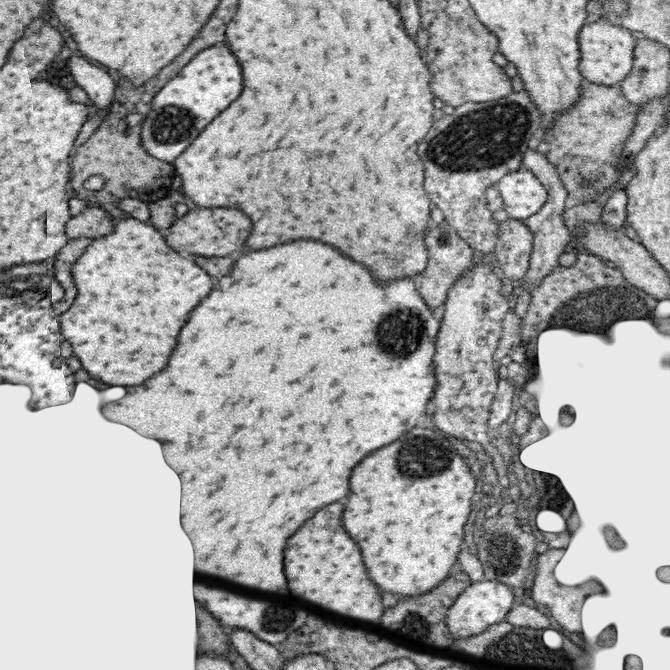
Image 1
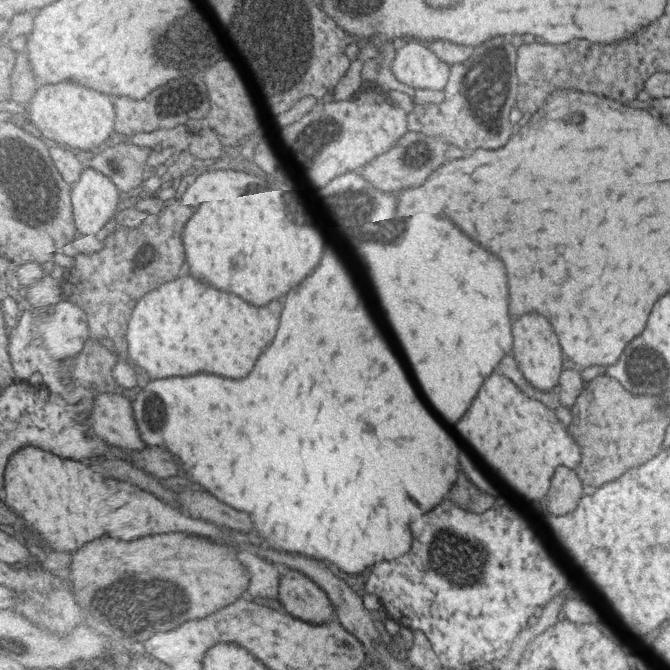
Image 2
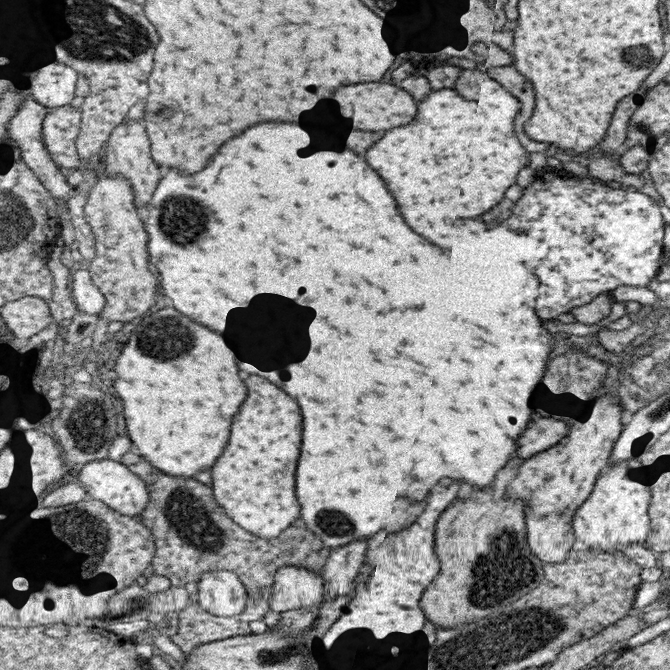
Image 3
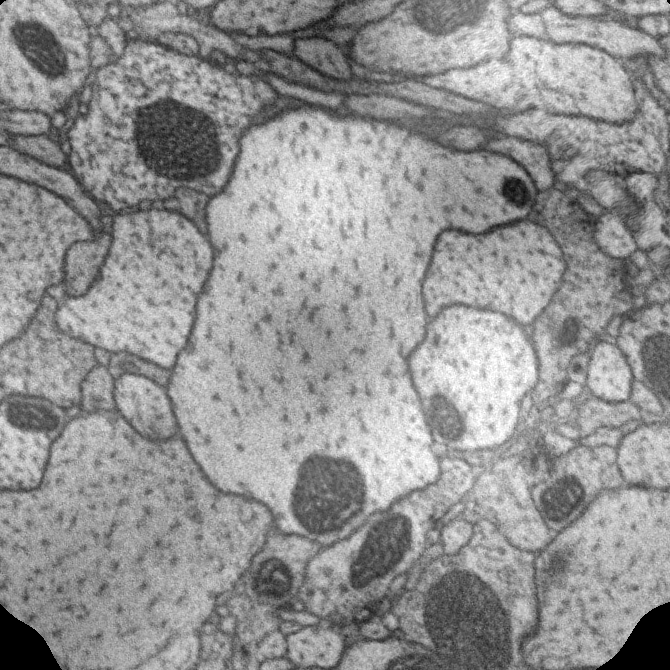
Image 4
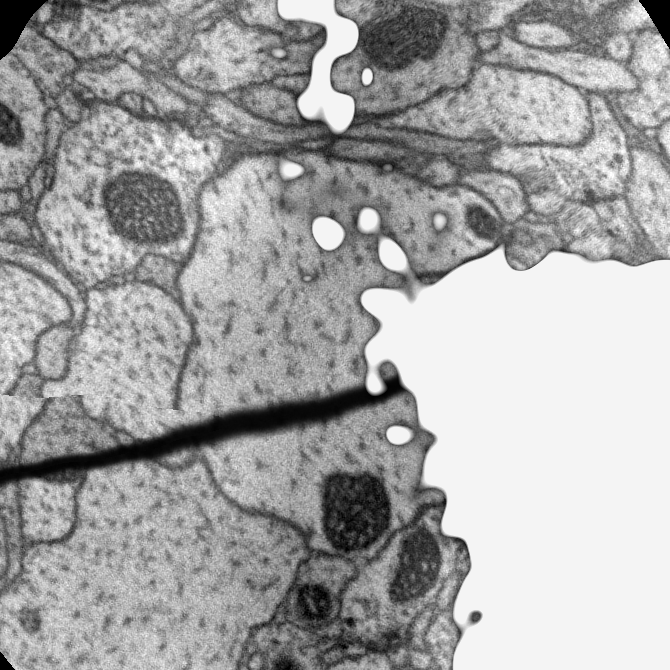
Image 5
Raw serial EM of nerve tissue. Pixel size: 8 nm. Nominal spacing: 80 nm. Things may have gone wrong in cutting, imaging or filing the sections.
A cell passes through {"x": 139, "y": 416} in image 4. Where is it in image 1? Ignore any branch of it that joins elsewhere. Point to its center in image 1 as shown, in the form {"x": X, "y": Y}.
{"x": 218, "y": 232}

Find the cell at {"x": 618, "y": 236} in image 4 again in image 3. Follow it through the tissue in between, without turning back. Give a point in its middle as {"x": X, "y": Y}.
{"x": 222, "y": 592}

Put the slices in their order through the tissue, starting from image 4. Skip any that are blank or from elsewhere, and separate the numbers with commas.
4, 5, 2, 1, 3

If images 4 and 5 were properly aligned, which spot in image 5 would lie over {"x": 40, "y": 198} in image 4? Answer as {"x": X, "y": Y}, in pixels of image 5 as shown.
{"x": 14, "y": 279}

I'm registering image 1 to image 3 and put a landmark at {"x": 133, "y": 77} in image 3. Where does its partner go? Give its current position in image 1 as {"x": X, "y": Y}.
{"x": 442, "y": 191}

